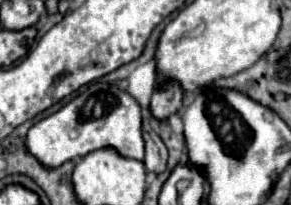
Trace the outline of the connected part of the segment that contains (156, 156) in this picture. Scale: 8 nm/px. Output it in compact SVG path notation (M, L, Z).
M145 116L145 166L153 174L161 174L167 168L167 148L159 134L151 128L149 116Z

